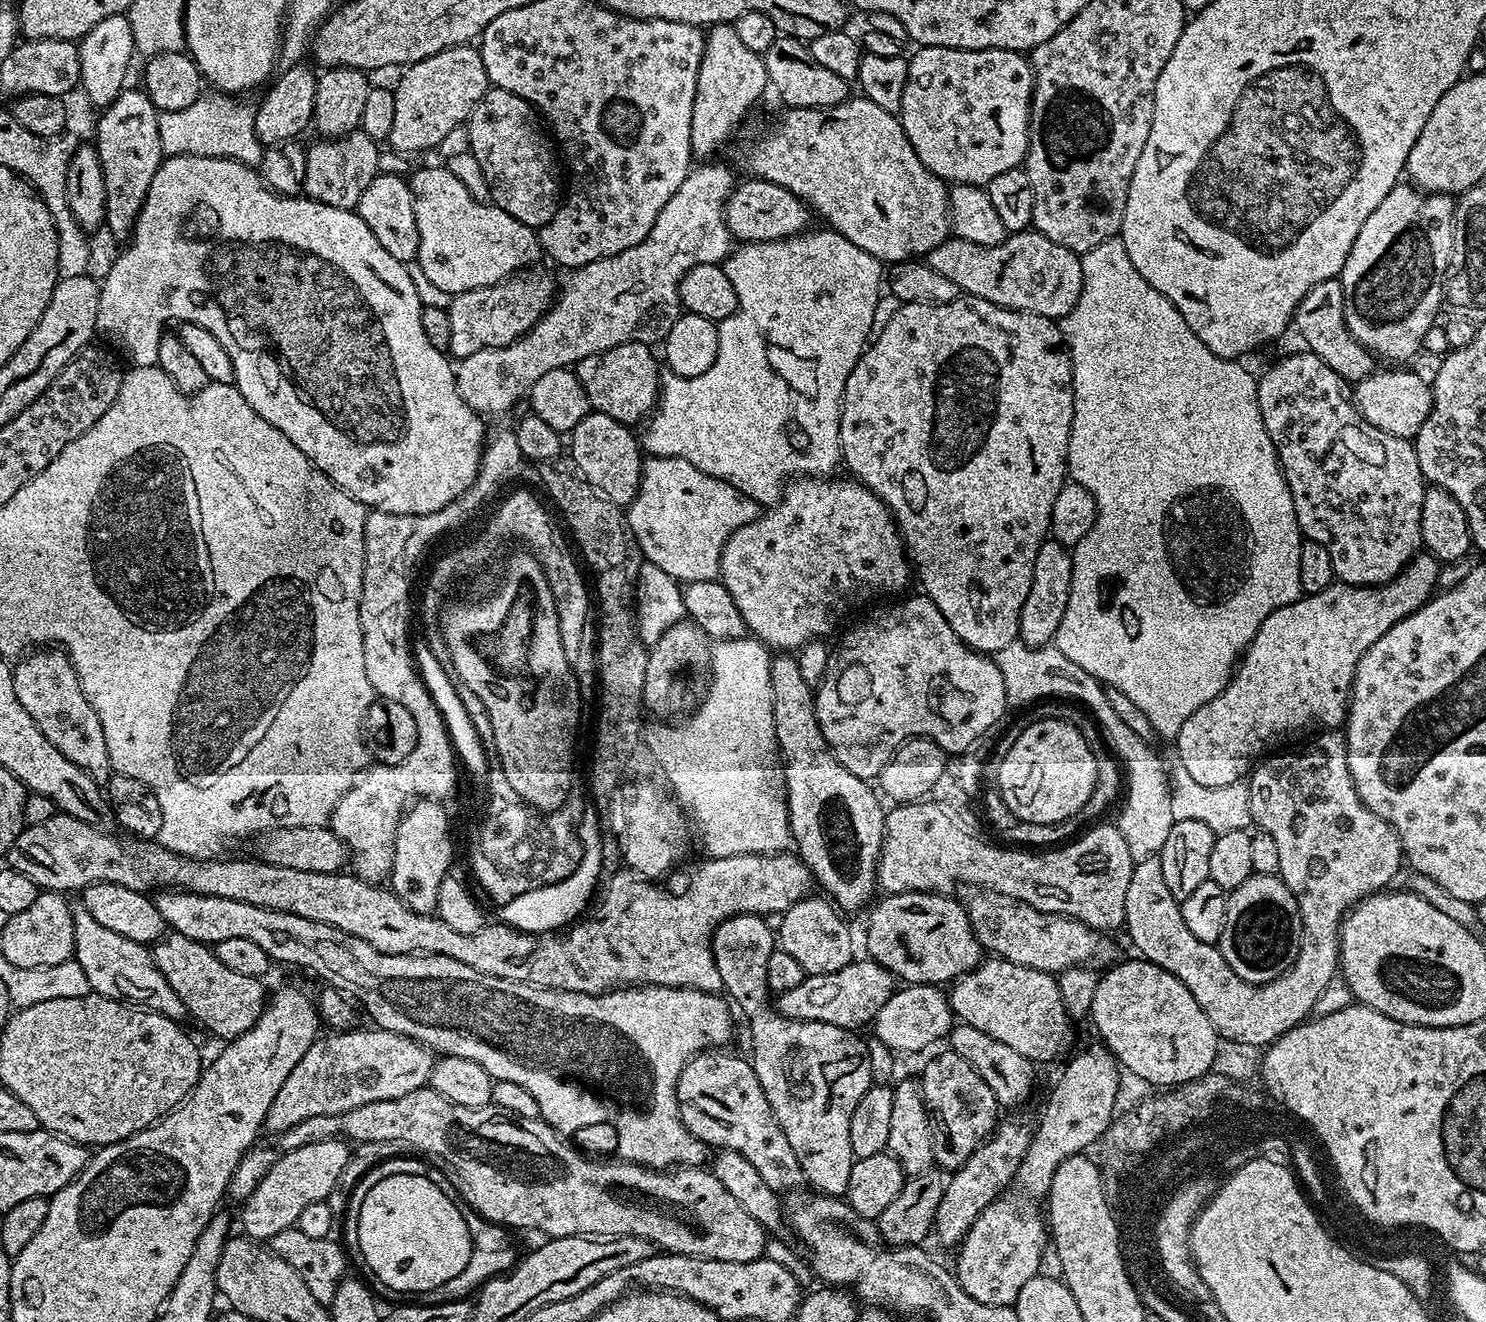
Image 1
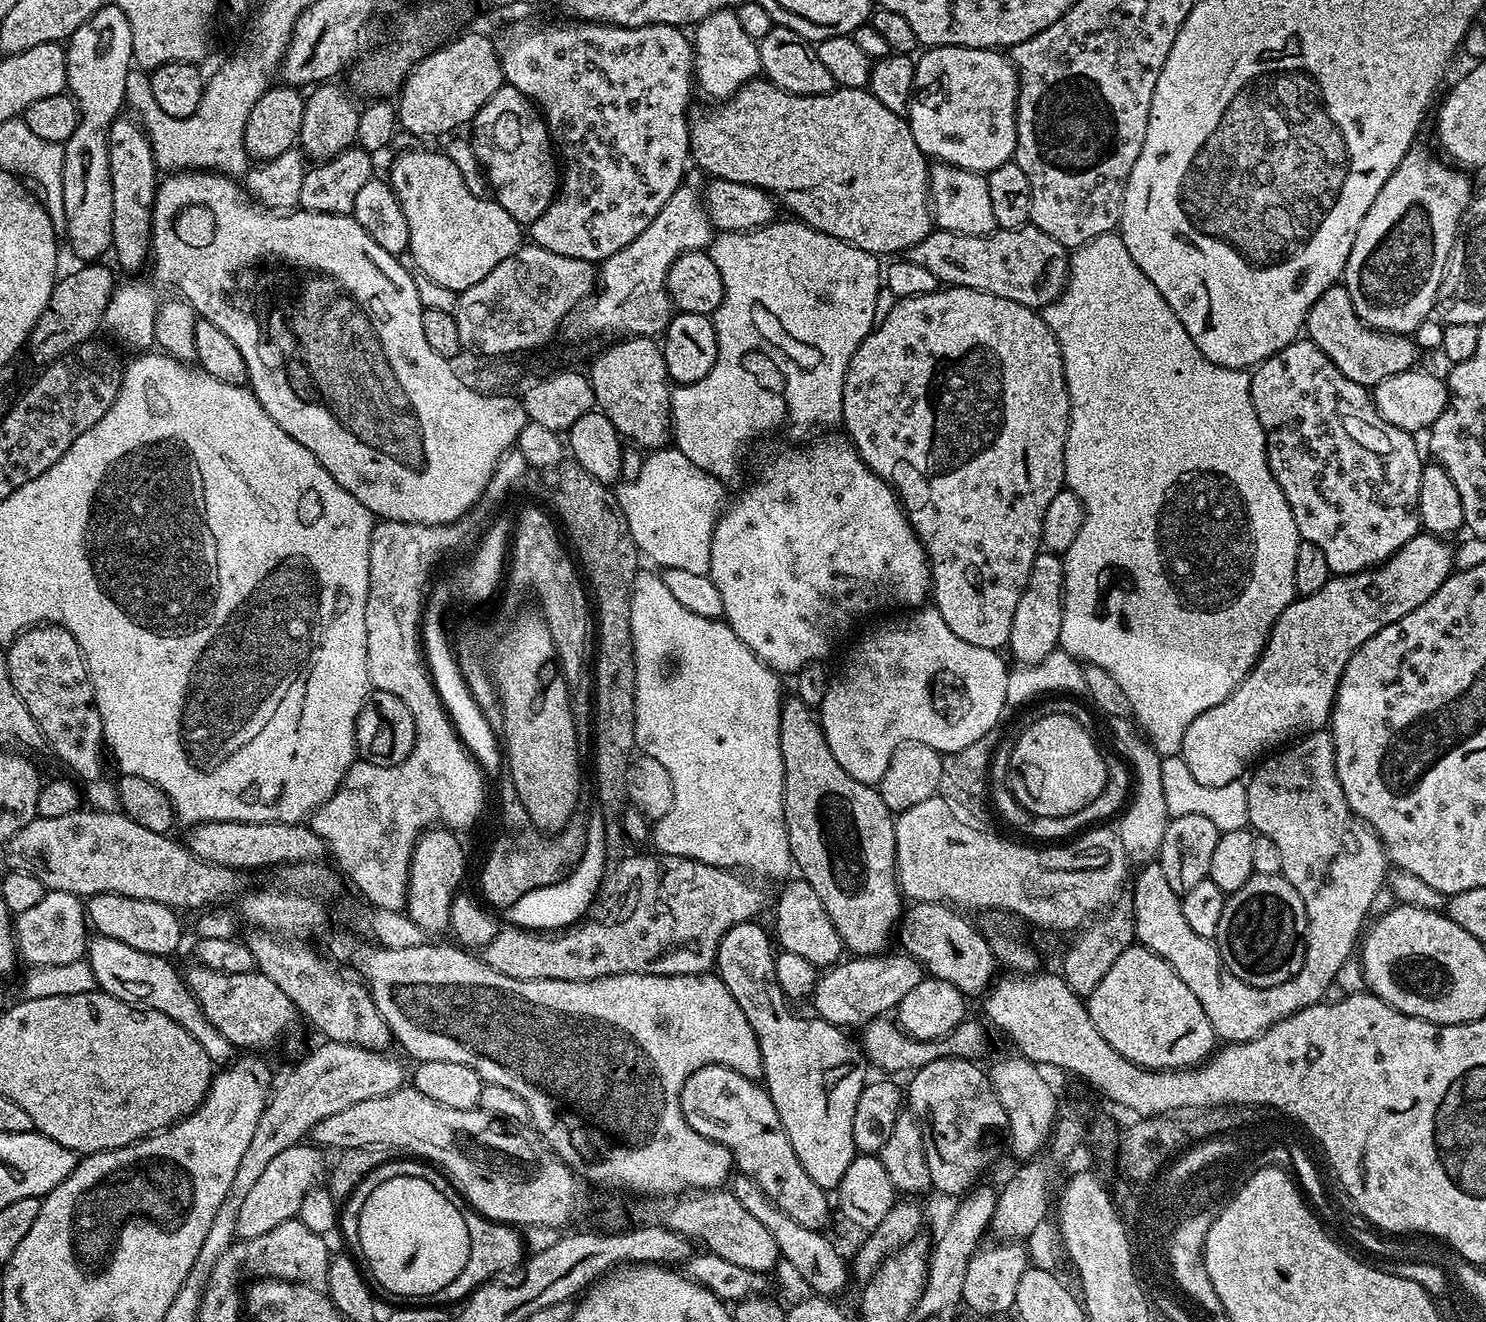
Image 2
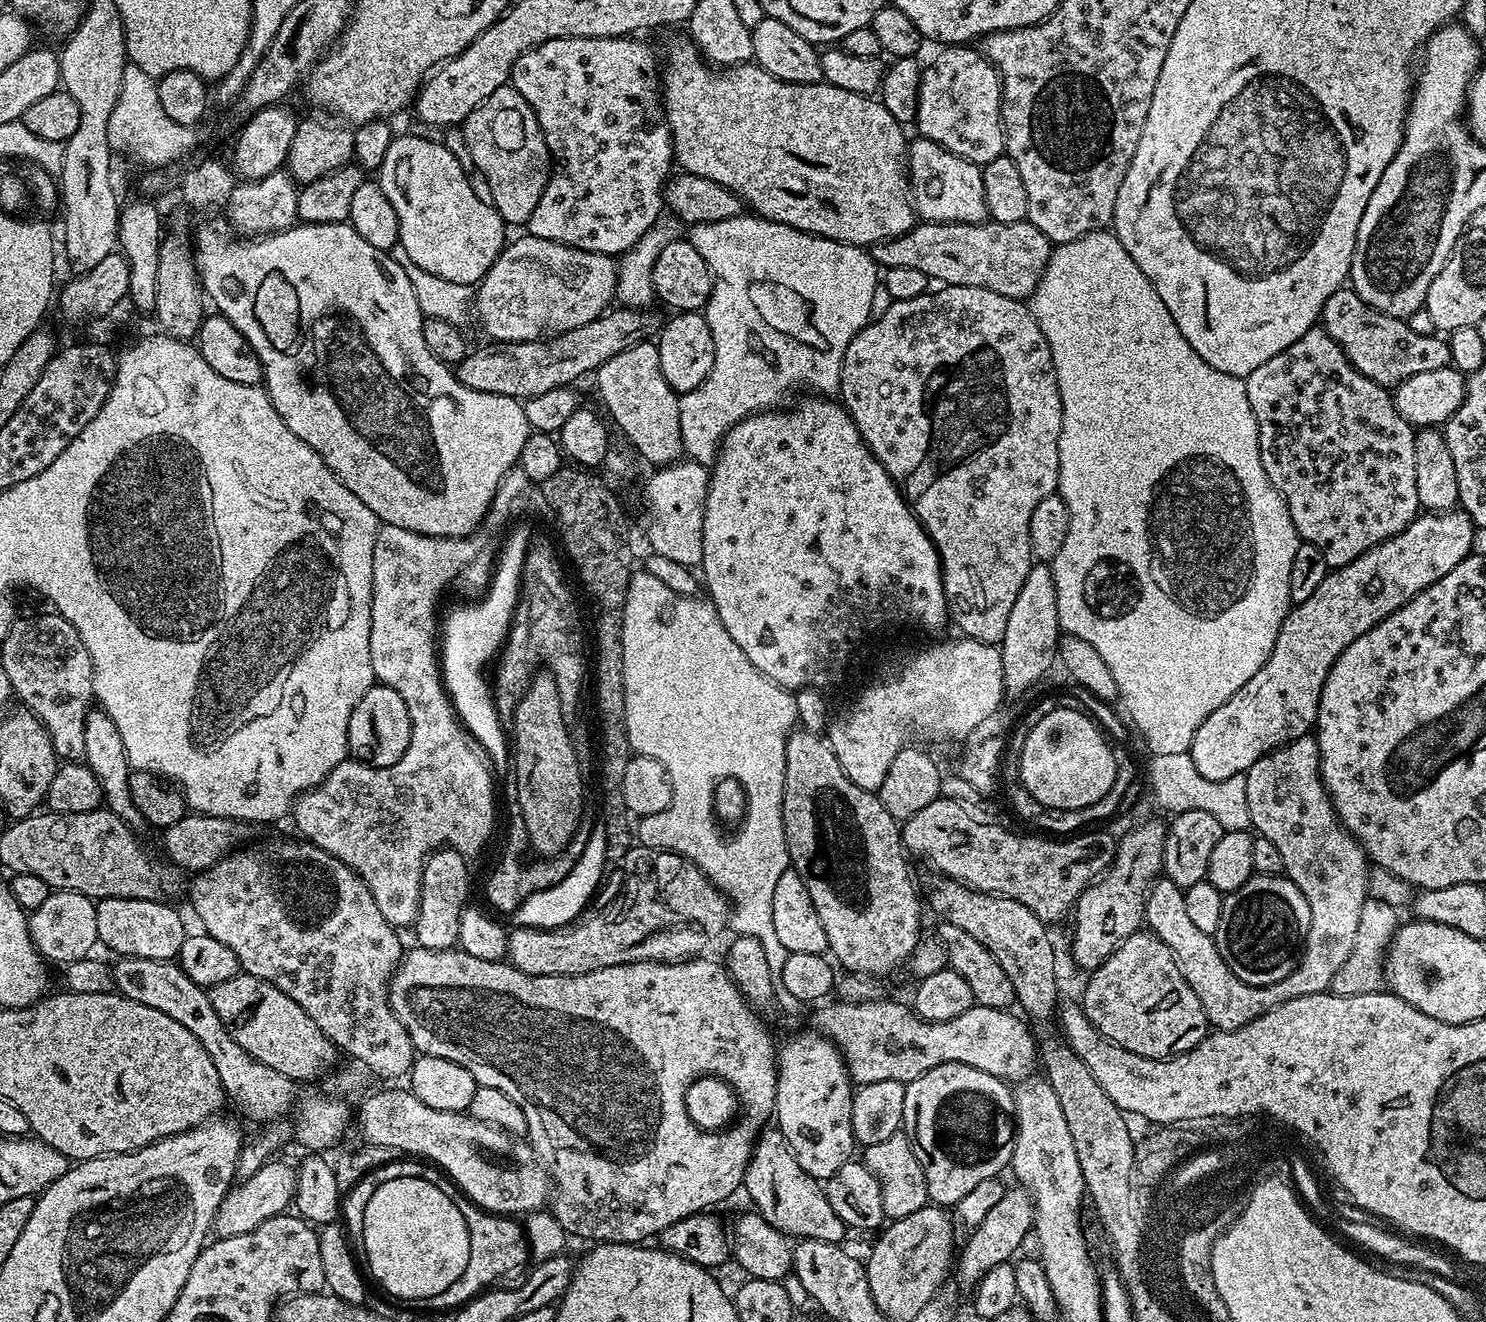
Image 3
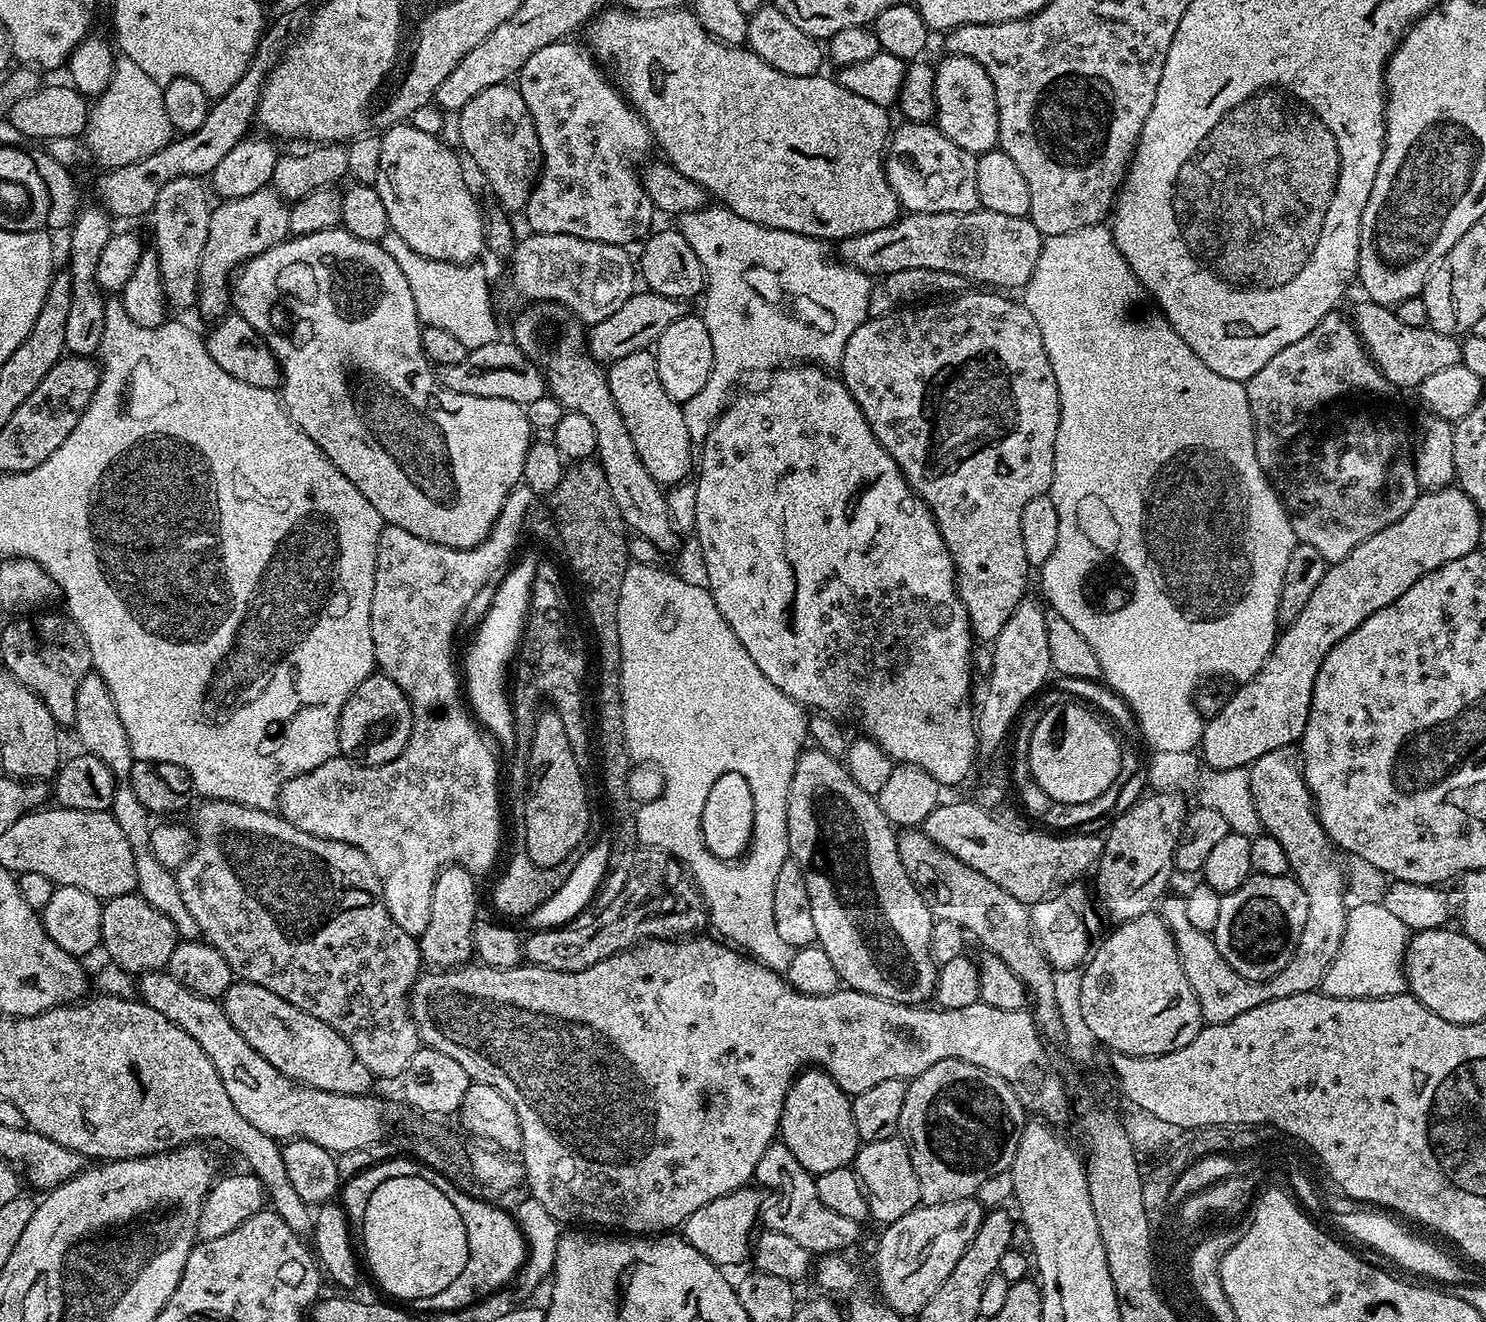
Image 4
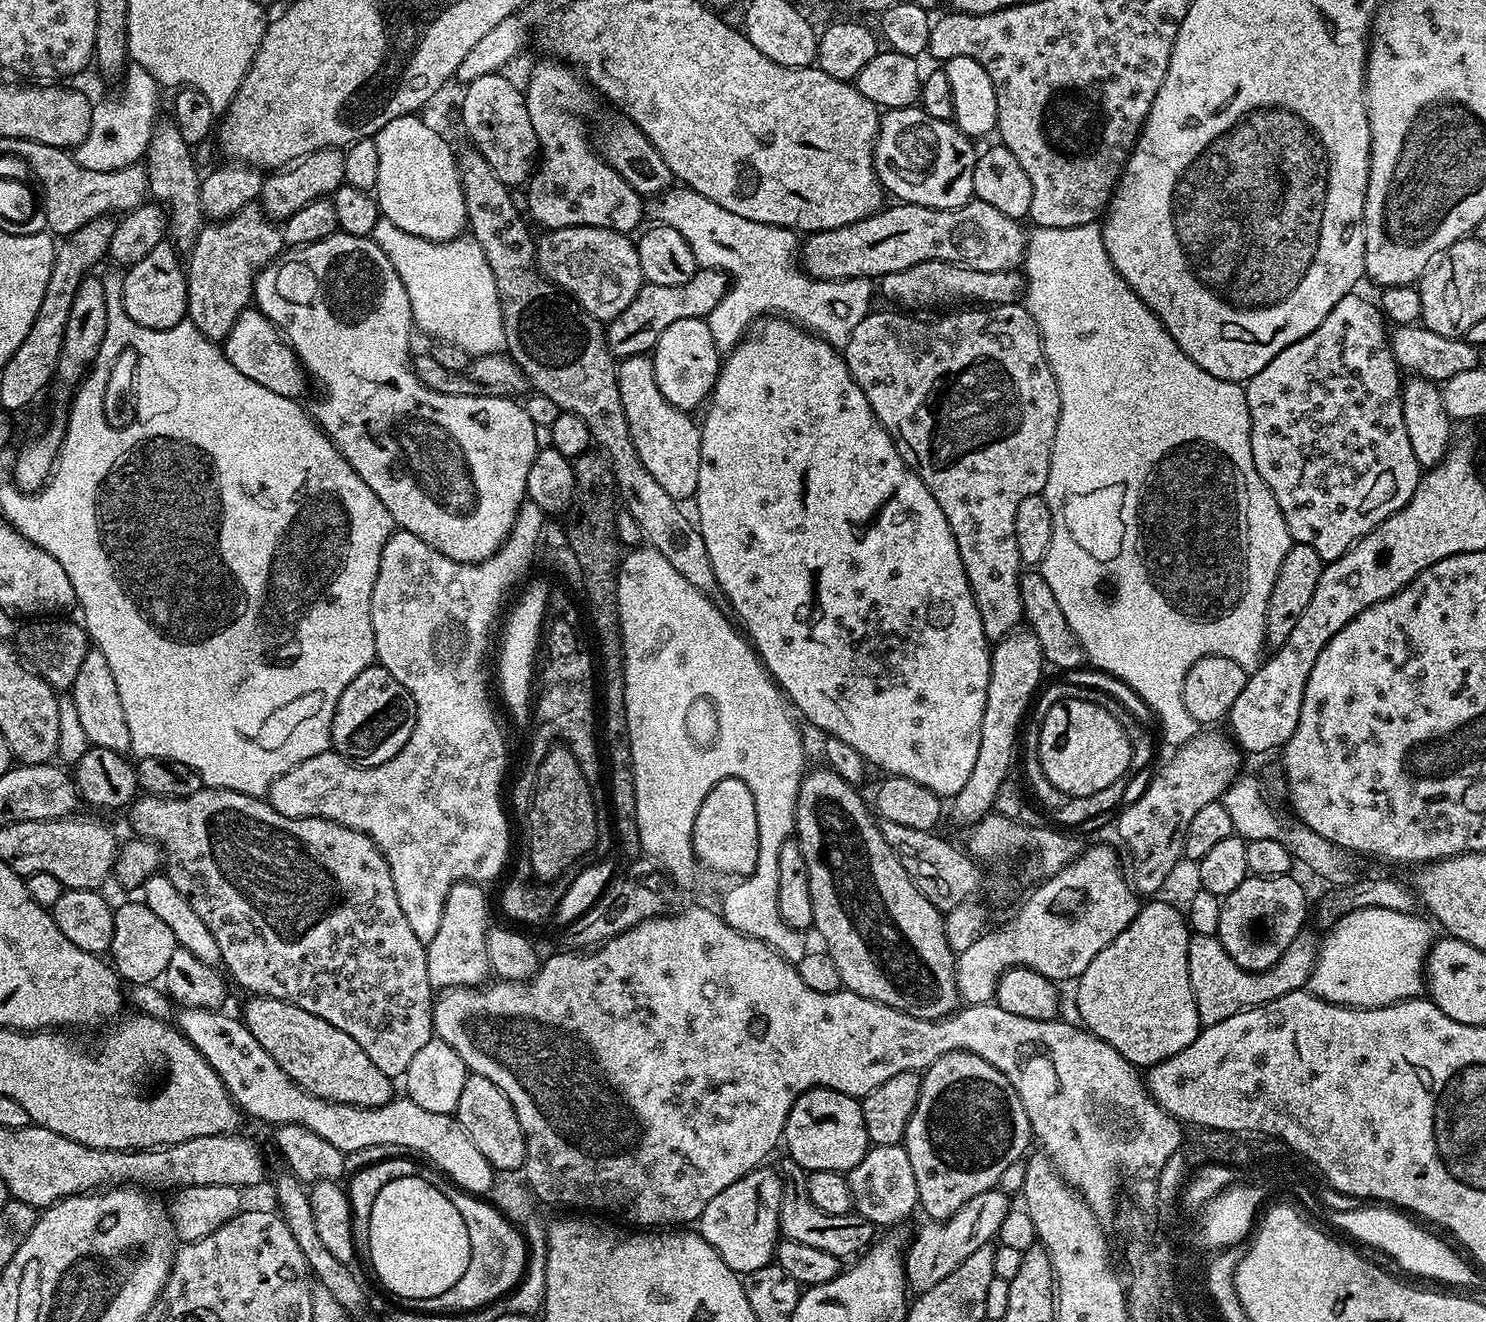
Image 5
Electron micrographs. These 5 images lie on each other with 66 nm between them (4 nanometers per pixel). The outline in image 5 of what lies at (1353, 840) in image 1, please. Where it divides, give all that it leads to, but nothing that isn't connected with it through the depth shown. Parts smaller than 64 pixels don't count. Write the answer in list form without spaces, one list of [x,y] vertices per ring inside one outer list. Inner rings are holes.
[[[1304,930],[1294,938],[1294,942],[1290,942],[1286,954],[1274,966],[1270,966],[1265,972],[1251,972],[1238,966],[1238,962],[1234,962],[1234,958],[1226,954],[1216,936],[1193,935],[1188,941],[1188,973],[1201,1025],[1222,1022],[1225,1018],[1230,1018],[1230,1014],[1238,1014],[1243,1008],[1265,1004],[1275,996],[1287,992],[1301,991],[1307,985],[1316,964],[1317,951],[1317,937],[1312,937],[1308,930]]]

